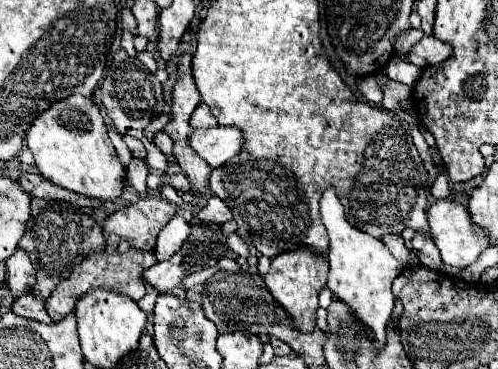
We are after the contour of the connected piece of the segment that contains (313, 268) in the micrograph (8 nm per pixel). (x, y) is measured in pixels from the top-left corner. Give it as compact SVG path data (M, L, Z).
M309 246L295 248L291 252L281 252L271 260L271 268L263 276L263 280L271 290L273 298L277 298L279 304L291 314L291 318L295 320L295 328L299 328L301 332L311 332L315 328L315 310L319 308L317 294L327 282L325 254L319 254Z

